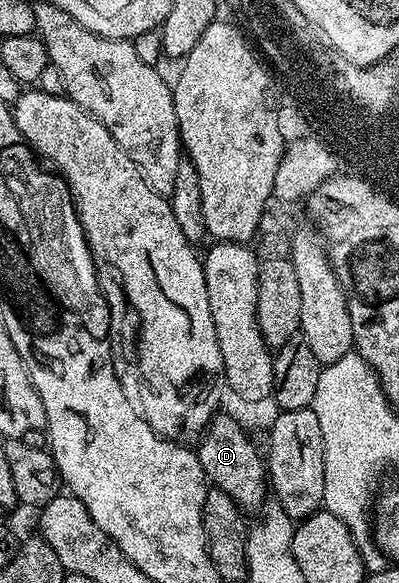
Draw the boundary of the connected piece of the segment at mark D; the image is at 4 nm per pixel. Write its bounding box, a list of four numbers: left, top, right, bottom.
[197,414,269,510]

